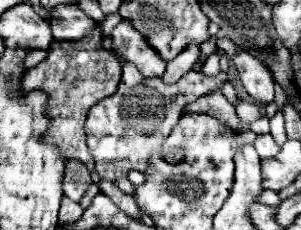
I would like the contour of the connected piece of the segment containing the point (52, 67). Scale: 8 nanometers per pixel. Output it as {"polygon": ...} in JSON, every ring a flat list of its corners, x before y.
{"polygon":[[93,28,89,36,75,42,69,40,53,42,47,52,47,58,39,62,33,70,27,70,21,80,21,88,25,88,25,92,43,90,45,96,49,96,49,108,45,108,45,116,49,116,49,128,45,130,45,136,41,136,41,140,53,144,63,154,63,158,79,158,81,162,87,164,89,170,93,170,95,164,85,144,85,130,83,130,87,112,99,100,113,96,117,92,119,80,121,80,121,62,111,50,101,48,99,28]]}

